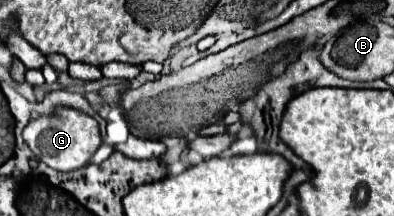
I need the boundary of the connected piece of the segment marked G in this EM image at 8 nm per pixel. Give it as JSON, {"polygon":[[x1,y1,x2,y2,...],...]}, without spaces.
{"polygon":[[56,108,48,116,30,120,28,126,24,128,22,136,40,162,44,162,50,168,60,170,60,172,72,172,72,170,86,166,92,160,98,146,102,144,102,134,100,134,98,122,92,116,88,116,86,112,74,110,74,108]]}

